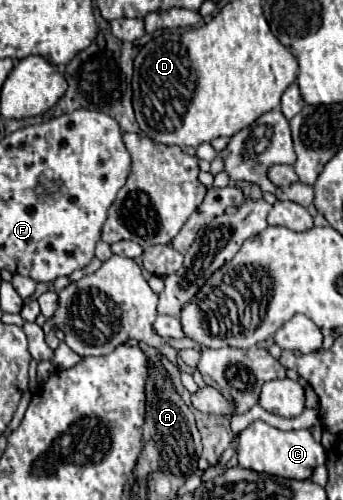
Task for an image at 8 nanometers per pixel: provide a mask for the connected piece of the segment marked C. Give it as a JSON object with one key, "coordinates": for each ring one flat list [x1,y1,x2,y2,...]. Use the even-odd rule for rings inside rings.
{"coordinates":[[261,420,251,422,241,434,239,434,239,446,237,446,239,464,243,468,265,472,281,478,293,478,293,480,309,480,313,470,321,464,325,464,325,448,313,440,309,430,277,430]]}

